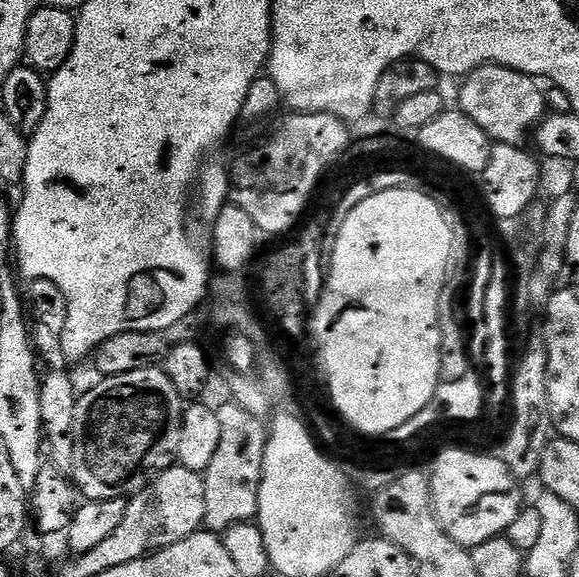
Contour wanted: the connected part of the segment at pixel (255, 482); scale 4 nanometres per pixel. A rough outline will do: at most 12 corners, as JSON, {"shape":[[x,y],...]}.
{"shape":[[217,407],[220,448],[204,471],[204,526],[258,516],[267,423]]}

